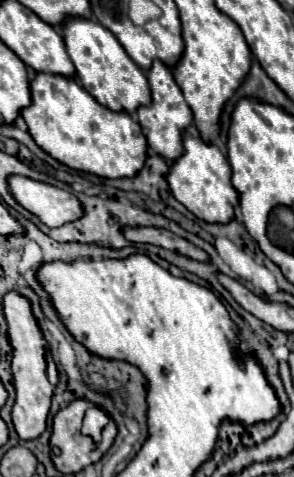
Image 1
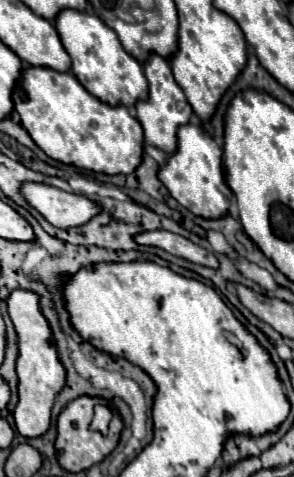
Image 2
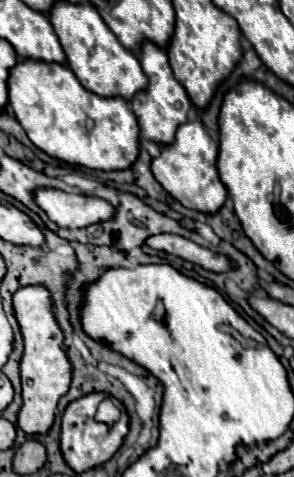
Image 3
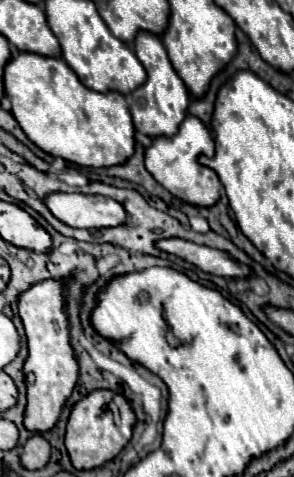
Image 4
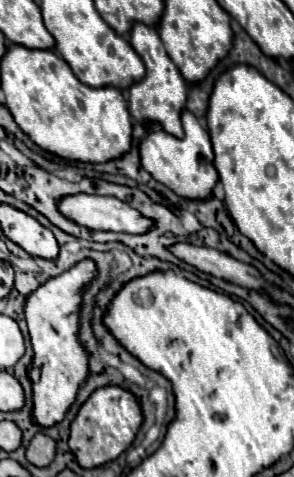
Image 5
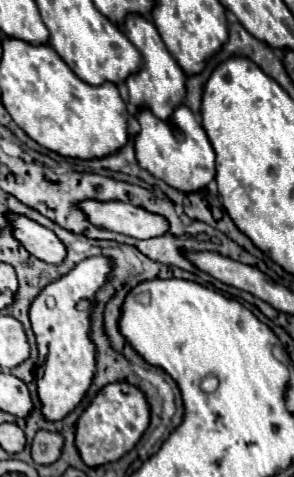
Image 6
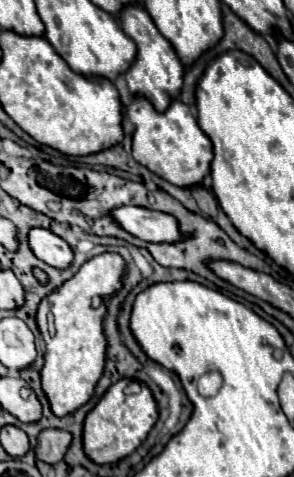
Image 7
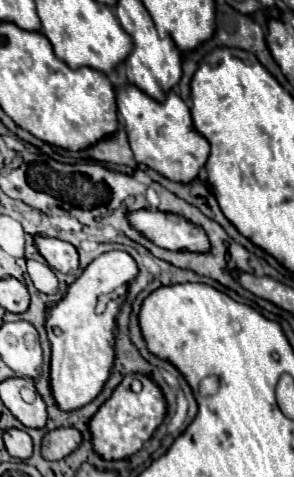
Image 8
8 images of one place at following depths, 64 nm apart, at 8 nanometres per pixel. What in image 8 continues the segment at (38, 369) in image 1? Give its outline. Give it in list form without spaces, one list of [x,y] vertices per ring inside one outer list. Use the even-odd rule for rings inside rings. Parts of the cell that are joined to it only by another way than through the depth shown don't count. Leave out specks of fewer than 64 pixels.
[[[104,252],[94,258],[84,272],[68,286],[64,298],[48,306],[44,322],[52,356],[50,356],[50,390],[60,410],[70,412],[86,406],[98,396],[104,382],[110,378],[114,364],[114,318],[102,318],[94,312],[98,296],[128,284],[138,274],[138,266],[128,252]]]

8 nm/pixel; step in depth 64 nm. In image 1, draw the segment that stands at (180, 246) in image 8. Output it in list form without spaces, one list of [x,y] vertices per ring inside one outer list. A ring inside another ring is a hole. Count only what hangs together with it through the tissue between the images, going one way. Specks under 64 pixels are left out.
[[[12,174],[8,176],[8,190],[22,208],[38,216],[46,226],[62,226],[64,222],[72,222],[82,216],[78,198],[52,184]]]

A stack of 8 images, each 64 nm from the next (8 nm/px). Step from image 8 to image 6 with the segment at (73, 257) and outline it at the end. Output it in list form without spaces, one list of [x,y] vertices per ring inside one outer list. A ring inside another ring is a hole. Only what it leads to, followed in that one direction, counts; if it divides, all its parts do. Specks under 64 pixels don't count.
[[[8,214],[6,218],[12,226],[12,236],[32,256],[36,256],[48,264],[60,264],[64,260],[66,248],[50,228],[44,228],[38,222],[30,220],[26,216],[20,216],[20,214]]]

